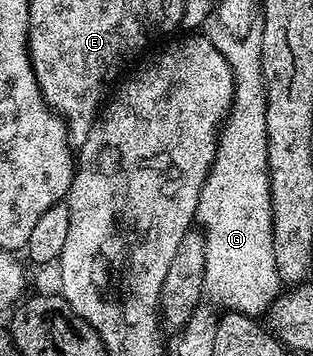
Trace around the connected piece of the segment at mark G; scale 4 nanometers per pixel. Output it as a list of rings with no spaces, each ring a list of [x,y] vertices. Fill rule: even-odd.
[[[261,71],[254,73],[254,109],[241,109],[240,105],[231,106],[226,114],[225,128],[258,129],[258,138],[255,141],[229,141],[226,135],[219,136],[214,162],[200,191],[196,221],[206,238],[202,284],[205,300],[223,305],[221,308],[226,311],[249,314],[254,311],[250,309],[269,310],[284,289],[274,250],[266,92]]]

